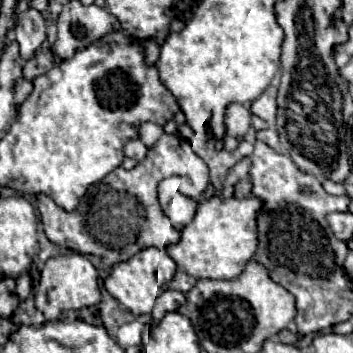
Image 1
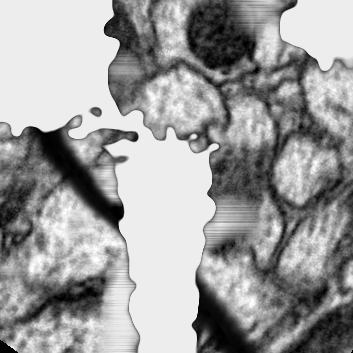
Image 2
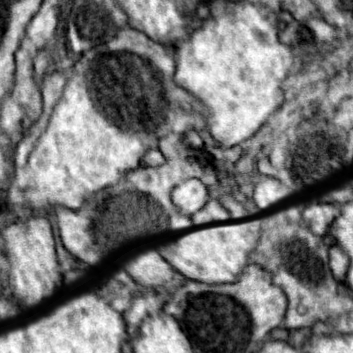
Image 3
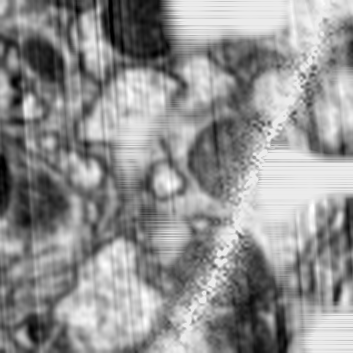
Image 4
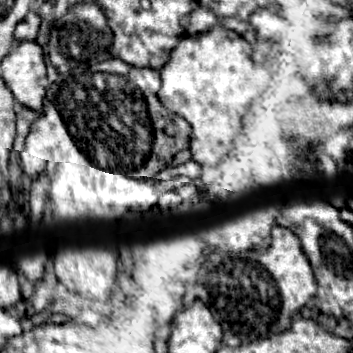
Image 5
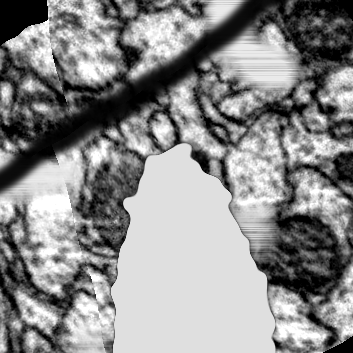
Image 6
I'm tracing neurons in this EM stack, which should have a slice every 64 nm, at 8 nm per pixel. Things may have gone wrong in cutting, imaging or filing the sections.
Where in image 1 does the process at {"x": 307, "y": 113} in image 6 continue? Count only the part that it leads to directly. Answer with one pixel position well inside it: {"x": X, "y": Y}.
{"x": 343, "y": 226}

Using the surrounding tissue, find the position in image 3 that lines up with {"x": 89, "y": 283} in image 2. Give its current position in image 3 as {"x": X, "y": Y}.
{"x": 196, "y": 23}

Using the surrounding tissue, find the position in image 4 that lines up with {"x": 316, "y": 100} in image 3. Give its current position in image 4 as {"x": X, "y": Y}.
{"x": 33, "y": 269}

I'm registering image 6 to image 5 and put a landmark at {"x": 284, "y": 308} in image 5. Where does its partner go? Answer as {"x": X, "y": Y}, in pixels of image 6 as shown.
{"x": 336, "y": 238}

